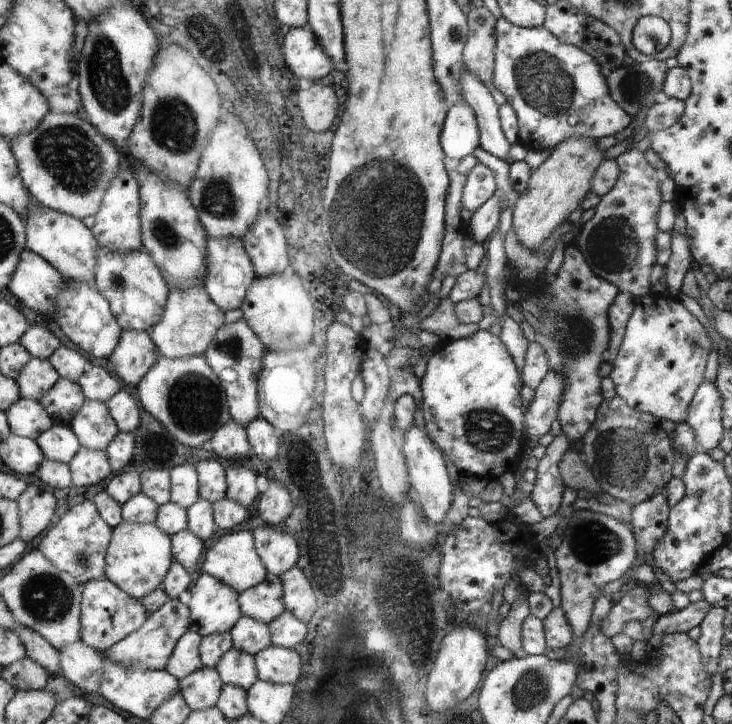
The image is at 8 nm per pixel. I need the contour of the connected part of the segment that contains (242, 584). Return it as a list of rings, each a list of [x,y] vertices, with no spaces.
[[[238,530],[238,532],[226,532],[216,544],[212,544],[206,552],[206,560],[203,564],[203,571],[210,573],[210,576],[217,577],[218,580],[225,581],[234,588],[238,594],[249,591],[250,588],[257,587],[265,582],[268,576],[268,569],[257,551],[256,541],[253,531]]]

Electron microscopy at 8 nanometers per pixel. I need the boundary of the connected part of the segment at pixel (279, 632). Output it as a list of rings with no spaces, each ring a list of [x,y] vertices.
[[[285,610],[277,619],[269,624],[272,633],[272,646],[278,648],[296,649],[296,646],[306,638],[308,628],[303,620],[298,620],[293,612]]]

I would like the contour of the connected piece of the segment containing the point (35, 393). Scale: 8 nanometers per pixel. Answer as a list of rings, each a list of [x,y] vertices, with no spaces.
[[[31,358],[30,364],[26,366],[17,381],[21,385],[22,397],[40,402],[40,399],[56,386],[60,378],[50,359]]]

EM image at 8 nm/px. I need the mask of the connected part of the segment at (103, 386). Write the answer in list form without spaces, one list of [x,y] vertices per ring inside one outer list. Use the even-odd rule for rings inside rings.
[[[102,366],[89,367],[79,376],[77,383],[84,390],[85,398],[107,403],[121,388],[120,382]]]

